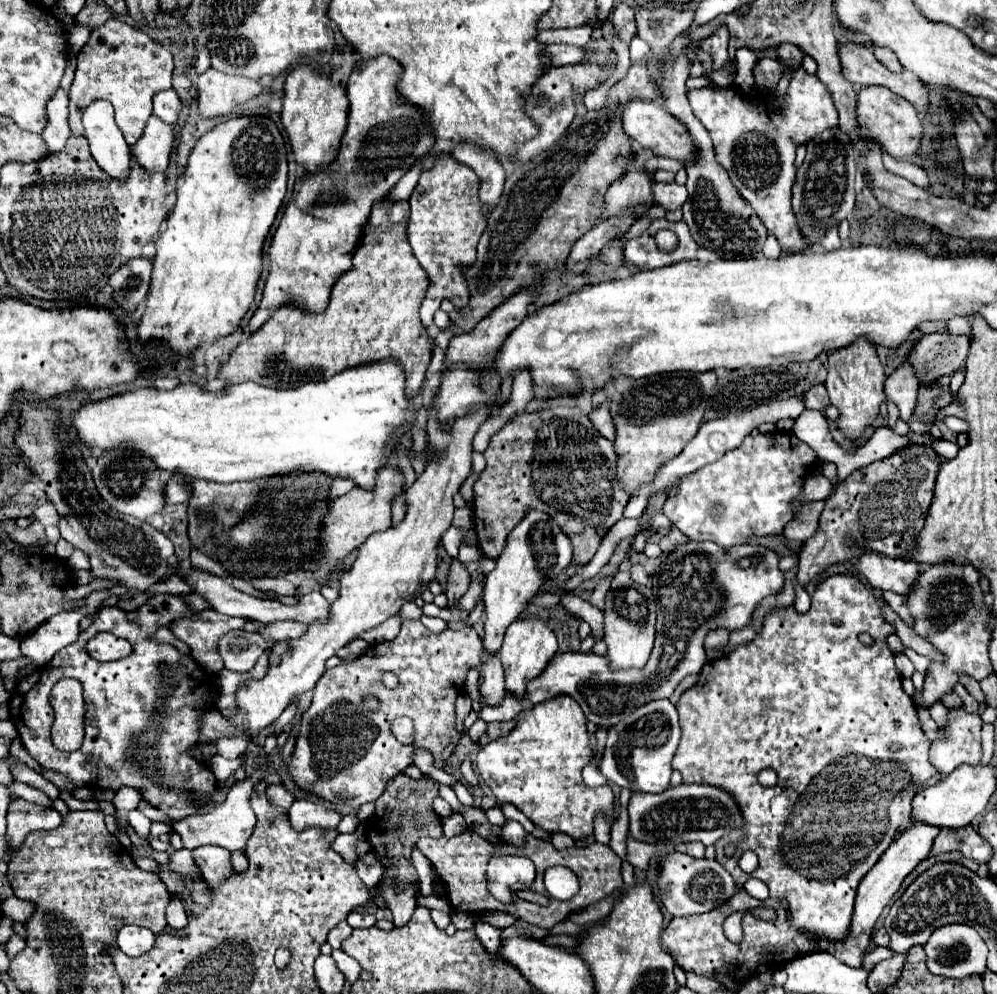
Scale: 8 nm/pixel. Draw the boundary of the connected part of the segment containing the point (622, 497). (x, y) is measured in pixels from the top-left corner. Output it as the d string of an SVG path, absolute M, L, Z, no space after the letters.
M555 407L537 413L517 413L491 437L483 455L487 467L473 487L473 527L481 551L491 559L499 555L499 549L503 549L507 535L519 523L519 517L523 517L523 509L527 509L527 505L551 513L551 517L559 521L563 533L567 533L573 543L573 561L577 563L589 563L603 535L623 517L623 509L629 497L623 491L621 481L617 481L619 455L615 453L615 443L605 439L591 425L589 417L579 411L579 407Z

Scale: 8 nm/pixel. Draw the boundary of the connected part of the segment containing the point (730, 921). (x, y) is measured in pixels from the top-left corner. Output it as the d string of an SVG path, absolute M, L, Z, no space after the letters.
M743 912L733 913L727 917L723 924L726 937L735 944L740 943L743 937L743 931L741 928L741 920L743 915Z

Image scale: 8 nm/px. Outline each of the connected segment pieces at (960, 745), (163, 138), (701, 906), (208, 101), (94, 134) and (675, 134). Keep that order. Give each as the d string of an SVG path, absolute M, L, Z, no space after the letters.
M949 709L947 713L947 725L939 727L943 731L943 737L933 741L931 749L929 749L929 761L937 767L937 771L941 775L949 775L957 765L963 763L971 763L977 765L981 759L981 717L979 715L969 715L963 709Z
M149 117L143 137L131 147L131 153L145 169L165 171L171 159L175 141L175 129L171 123L159 121L159 117Z
M671 853L665 859L661 859L659 893L661 893L661 901L663 901L665 909L671 915L679 917L679 915L707 913L707 911L721 907L737 893L737 885L733 881L733 877L717 861L695 859L691 855L683 855L683 853Z
M213 67L199 75L197 87L201 117L221 117L233 113L241 103L263 91L263 83L257 79L227 75Z
M101 99L93 101L83 111L81 121L91 155L99 167L115 179L125 179L129 173L129 145L115 125L111 103Z
M649 99L627 101L623 107L623 113L621 113L621 125L631 141L653 151L655 155L671 157L671 159L677 159L683 163L691 161L691 153L695 151L695 145L691 145L691 137L687 137L687 129L683 129L683 125L679 125L679 121L669 117L667 109L663 109L663 105L659 105L659 101L649 101Z

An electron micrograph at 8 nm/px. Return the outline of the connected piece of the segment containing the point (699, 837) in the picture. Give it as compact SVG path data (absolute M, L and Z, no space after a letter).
M681 783L669 787L663 793L643 793L635 791L629 799L629 837L667 847L689 841L701 841L705 845L715 845L721 837L743 827L743 815L737 799L721 787L701 785L701 783Z

